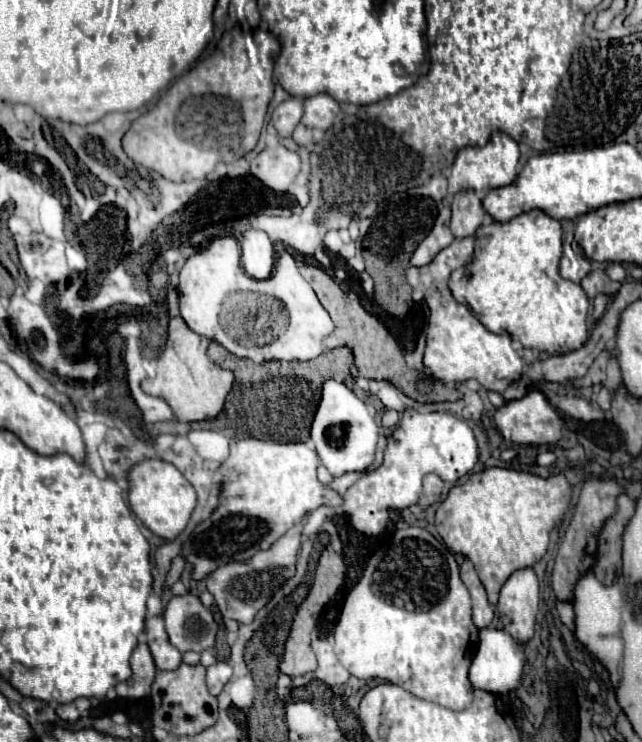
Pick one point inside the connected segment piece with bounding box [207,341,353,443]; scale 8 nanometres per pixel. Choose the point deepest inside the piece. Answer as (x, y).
(279, 398)

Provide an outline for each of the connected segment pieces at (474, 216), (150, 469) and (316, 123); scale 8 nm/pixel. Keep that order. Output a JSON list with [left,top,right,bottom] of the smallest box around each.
[[449,191,485,239],[127,459,197,539],[301,93,339,131]]

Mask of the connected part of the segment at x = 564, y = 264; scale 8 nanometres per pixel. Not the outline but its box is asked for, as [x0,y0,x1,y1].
[559,243,589,283]

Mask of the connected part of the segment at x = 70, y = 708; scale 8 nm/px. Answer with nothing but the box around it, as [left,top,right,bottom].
[57,703,79,723]

